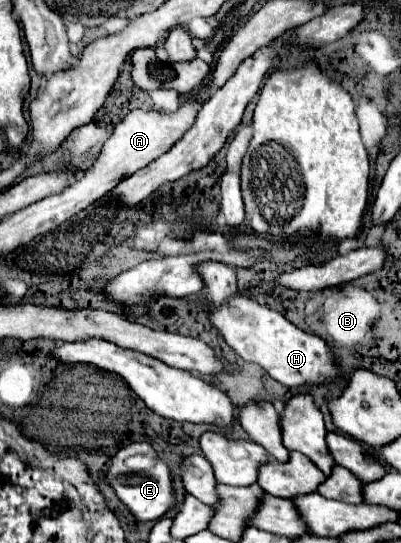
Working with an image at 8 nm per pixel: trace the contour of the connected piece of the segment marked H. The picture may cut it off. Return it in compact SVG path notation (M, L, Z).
M217 260L201 262L197 268L205 282L205 300L209 304L209 320L225 338L225 342L247 362L259 364L267 374L287 388L307 384L307 382L327 382L339 376L333 356L323 338L307 334L291 324L279 312L261 306L259 302L245 298L237 286L237 274L233 266L221 264Z

